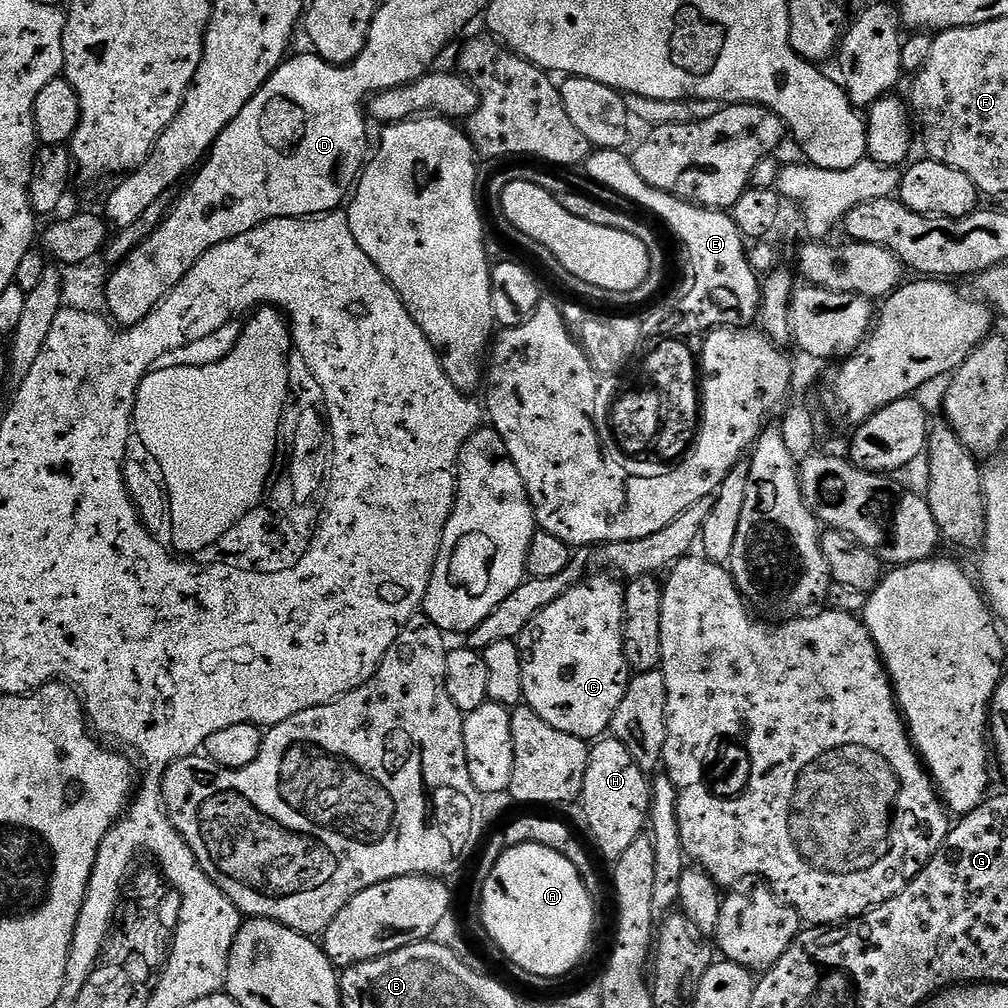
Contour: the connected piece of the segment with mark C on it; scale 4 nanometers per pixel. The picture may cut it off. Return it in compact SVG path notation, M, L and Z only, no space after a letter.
M589 575L566 590L562 598L550 602L546 610L535 616L518 637L523 703L532 708L542 722L550 722L554 730L574 734L589 742L603 737L611 729L618 702L622 702L630 679L630 669L624 657L624 584L608 576Z

